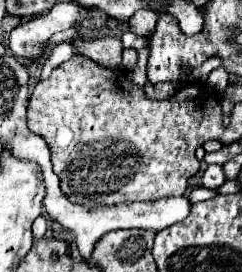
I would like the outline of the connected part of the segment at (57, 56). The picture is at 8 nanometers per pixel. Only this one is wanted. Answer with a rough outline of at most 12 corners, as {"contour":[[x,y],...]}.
{"contour":[[59,43],[41,69],[47,79],[57,65],[79,55],[71,43]]}

